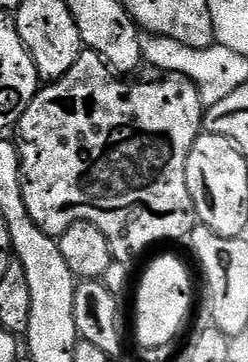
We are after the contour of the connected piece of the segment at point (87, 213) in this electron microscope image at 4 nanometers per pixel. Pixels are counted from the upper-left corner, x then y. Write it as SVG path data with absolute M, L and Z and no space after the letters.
M83 50L82 56L76 61L76 65L72 65L72 69L68 69L68 73L64 77L47 82L45 86L39 90L38 94L34 96L34 100L28 105L28 109L24 109L24 113L18 119L16 124L16 142L18 144L18 152L22 158L22 192L24 193L24 205L28 205L28 213L32 217L32 221L36 221L36 225L40 225L40 229L44 229L44 233L53 235L55 237L65 233L74 223L91 223L96 225L96 229L100 229L100 233L104 233L104 237L108 237L108 245L110 246L110 254L114 259L125 259L127 261L133 260L133 255L141 253L145 247L150 247L153 243L162 243L165 239L182 239L185 240L190 232L196 226L198 214L194 208L192 201L192 193L188 193L188 181L186 180L186 166L188 165L188 153L192 153L192 145L198 140L199 135L203 134L204 128L202 126L202 116L204 108L200 101L200 93L198 87L191 79L185 79L183 75L167 74L165 77L158 77L162 79L154 79L151 83L130 83L134 81L127 81L125 78L119 77L115 72L111 71L110 67L104 60L96 54L95 51Z

